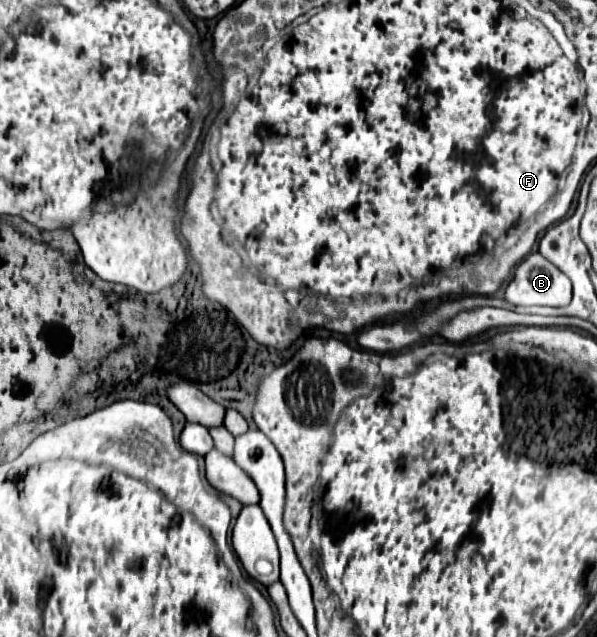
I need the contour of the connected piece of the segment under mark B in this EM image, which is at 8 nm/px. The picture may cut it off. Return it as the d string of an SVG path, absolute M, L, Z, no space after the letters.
M531 253L515 269L505 299L511 305L563 307L571 301L571 281L541 253Z

